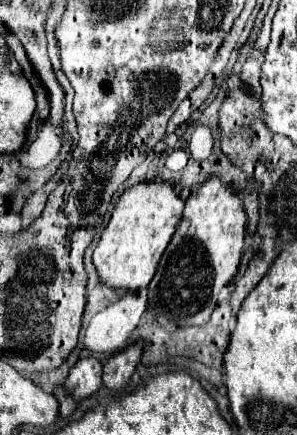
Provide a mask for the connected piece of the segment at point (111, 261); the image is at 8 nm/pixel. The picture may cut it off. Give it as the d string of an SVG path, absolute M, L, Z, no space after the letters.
M141 182L125 190L119 196L113 216L93 250L93 264L97 268L99 280L105 286L123 292L139 292L147 288L157 270L161 254L165 252L175 226L181 220L181 214L183 200L167 182Z

